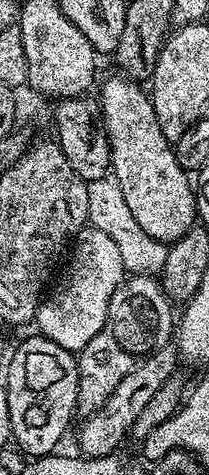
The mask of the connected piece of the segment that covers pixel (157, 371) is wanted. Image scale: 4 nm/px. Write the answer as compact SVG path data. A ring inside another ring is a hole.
M169 343L162 349L149 353L140 364L132 367L132 371L128 371L128 375L120 379L116 391L108 395L108 403L104 403L100 411L81 422L83 425L78 433L78 445L82 449L79 450L87 457L107 457L109 453L118 453L122 440L127 440L132 423L136 423L140 411L144 411L152 395L156 395L156 391L160 391L160 387L164 387L164 383L168 383L168 379L175 376L177 369L174 368L177 365L180 365L177 348Z

